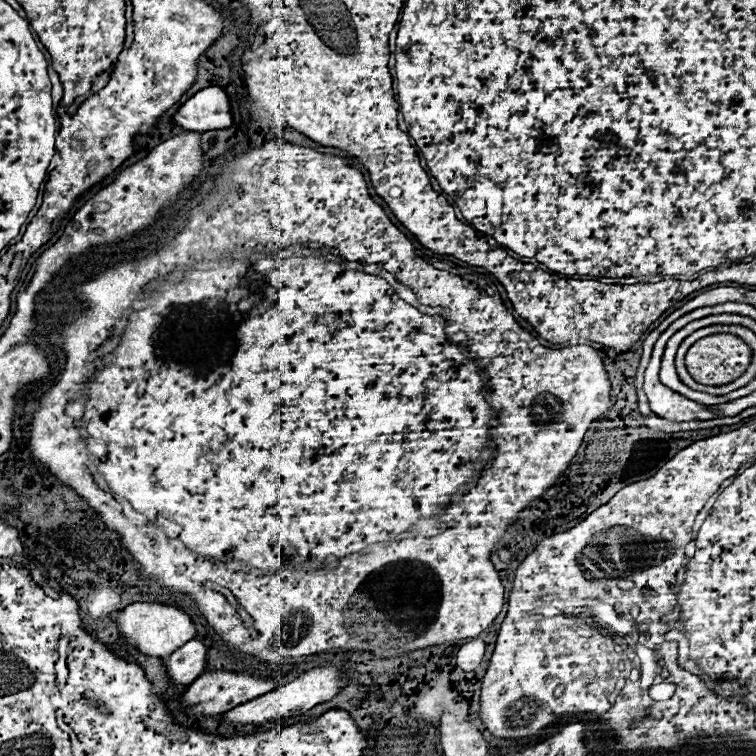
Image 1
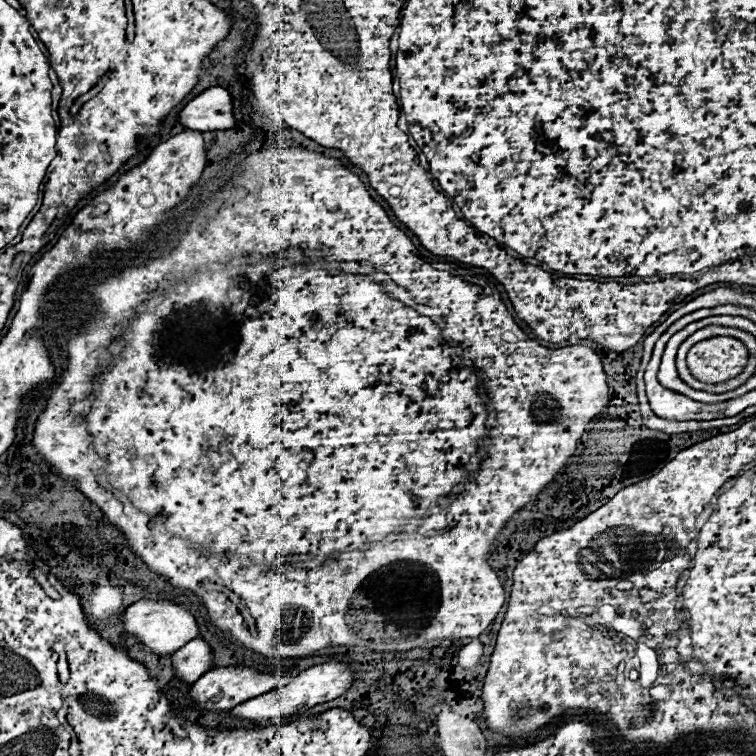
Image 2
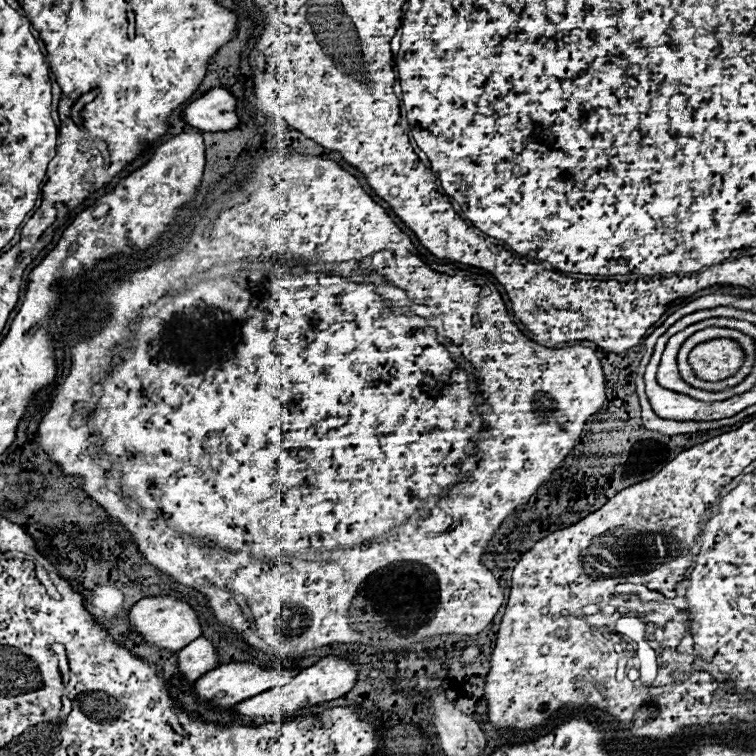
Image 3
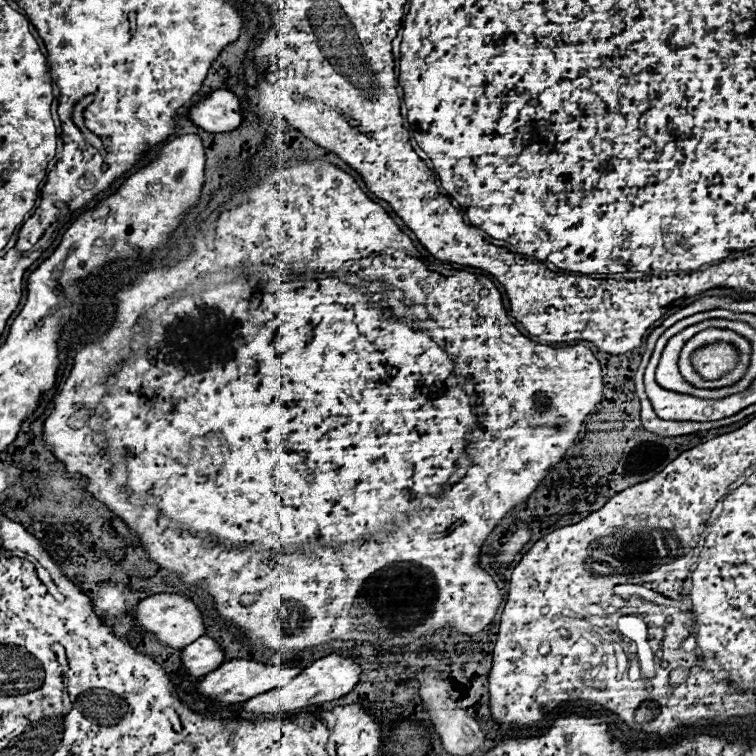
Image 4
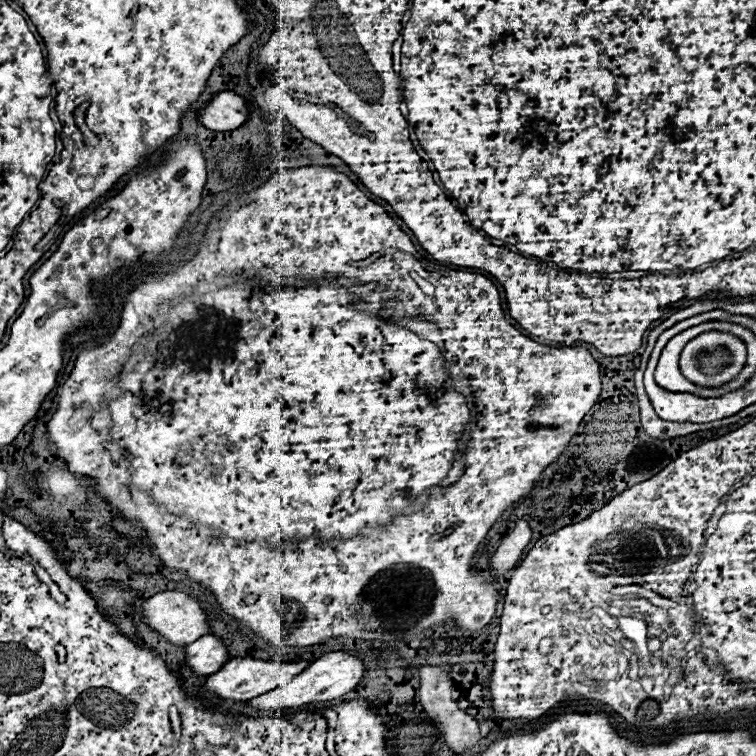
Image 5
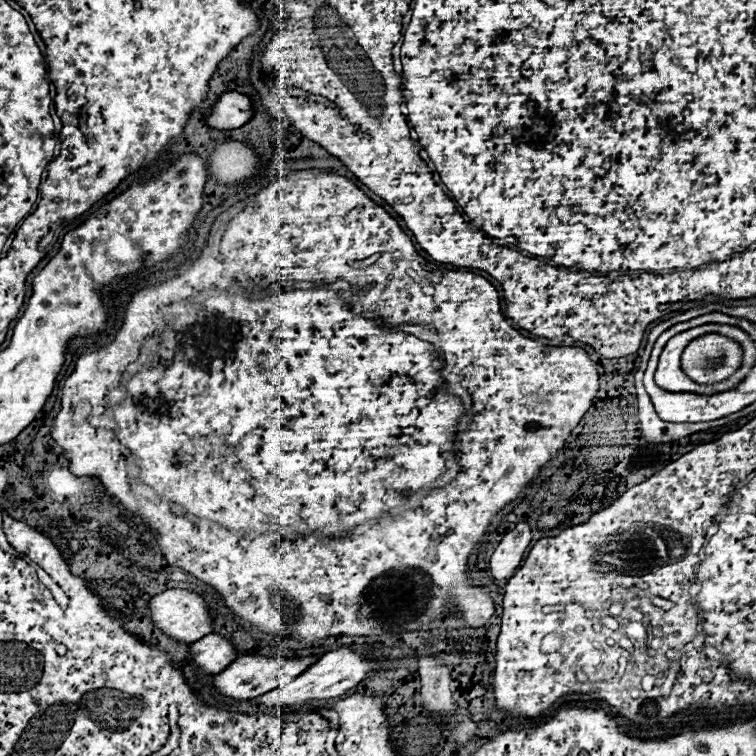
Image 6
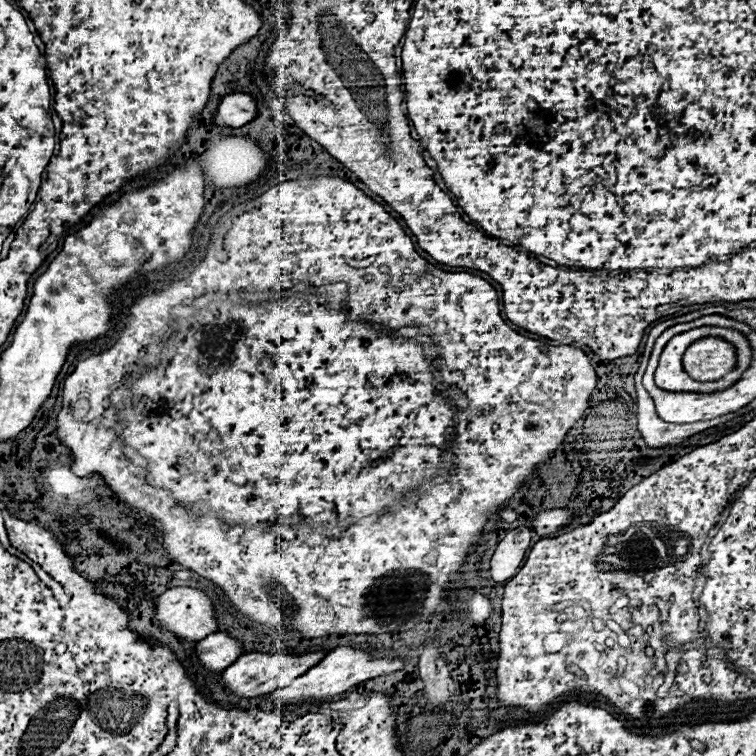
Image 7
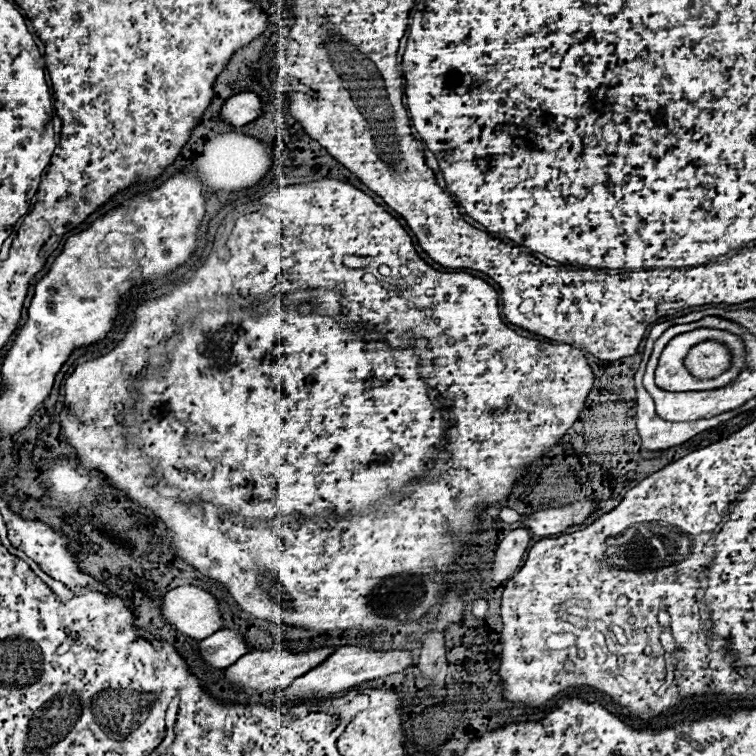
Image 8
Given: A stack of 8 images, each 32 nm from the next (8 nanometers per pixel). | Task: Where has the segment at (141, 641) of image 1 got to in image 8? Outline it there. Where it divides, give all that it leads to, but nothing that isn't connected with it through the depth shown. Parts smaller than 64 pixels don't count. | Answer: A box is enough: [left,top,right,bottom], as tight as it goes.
[160,586,222,640]

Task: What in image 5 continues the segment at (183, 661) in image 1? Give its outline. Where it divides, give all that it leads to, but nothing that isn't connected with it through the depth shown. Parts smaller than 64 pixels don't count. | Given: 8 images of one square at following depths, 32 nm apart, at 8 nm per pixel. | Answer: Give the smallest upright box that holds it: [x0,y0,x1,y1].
[186,634,230,676]

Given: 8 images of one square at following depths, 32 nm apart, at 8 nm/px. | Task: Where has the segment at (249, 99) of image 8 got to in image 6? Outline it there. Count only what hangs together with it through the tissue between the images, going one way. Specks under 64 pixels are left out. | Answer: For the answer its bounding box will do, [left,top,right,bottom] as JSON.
[204,92,252,130]

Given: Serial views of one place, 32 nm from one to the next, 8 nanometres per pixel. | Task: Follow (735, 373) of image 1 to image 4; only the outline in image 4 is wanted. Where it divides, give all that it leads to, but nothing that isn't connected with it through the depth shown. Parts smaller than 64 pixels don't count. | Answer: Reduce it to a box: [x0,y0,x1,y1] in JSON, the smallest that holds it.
[692,342,738,380]

